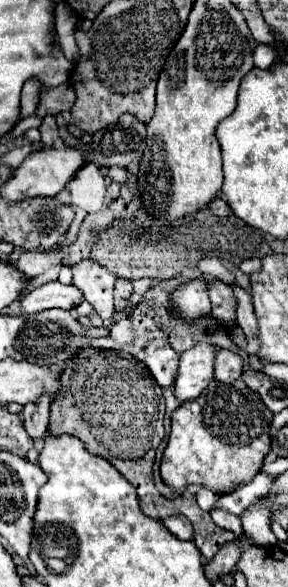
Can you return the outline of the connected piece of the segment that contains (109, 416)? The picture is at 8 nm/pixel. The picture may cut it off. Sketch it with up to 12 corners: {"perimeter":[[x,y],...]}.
{"perimeter":[[82,349],[50,405],[78,437],[136,487],[154,519],[200,525],[206,563],[236,535],[192,501],[158,495],[164,395],[142,361]]}

